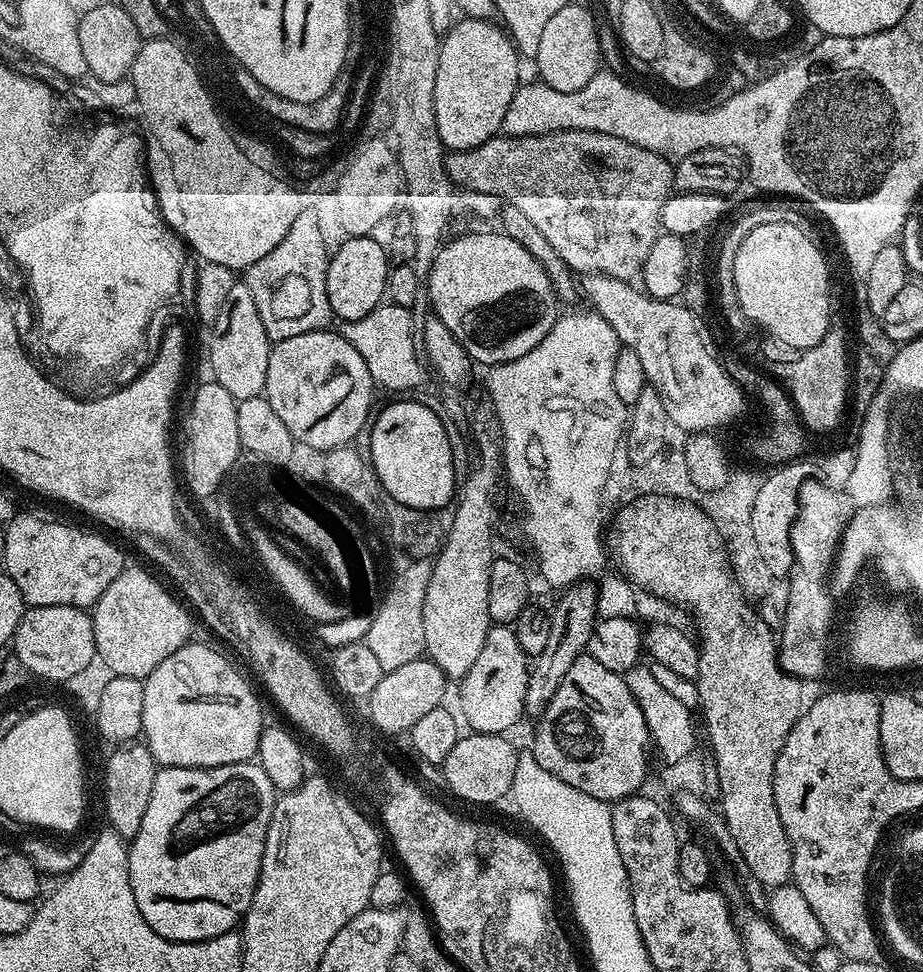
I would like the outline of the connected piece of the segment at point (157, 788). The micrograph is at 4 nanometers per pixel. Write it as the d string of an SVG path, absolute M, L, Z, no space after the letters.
M256 762L213 768L161 767L157 771L142 826L128 849L134 902L138 902L142 918L150 922L150 930L167 940L198 942L218 938L243 921L260 877L266 830L277 799L277 789Z

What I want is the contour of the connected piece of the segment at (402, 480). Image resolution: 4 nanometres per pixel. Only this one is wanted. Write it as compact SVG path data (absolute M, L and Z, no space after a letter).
M416 398L393 399L396 400L393 404L388 404L380 413L379 411L375 413L370 424L372 441L368 444L369 449L367 448L372 470L380 481L380 487L398 502L415 508L447 508L457 495L458 476L456 480L456 464L452 461L452 444L448 441L447 430L444 429L446 424L435 407L427 408L426 405L412 399Z

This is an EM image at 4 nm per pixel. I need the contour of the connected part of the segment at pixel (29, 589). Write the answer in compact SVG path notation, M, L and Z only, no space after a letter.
M24 512L13 515L7 521L4 532L4 568L3 571L12 579L14 586L22 594L25 605L38 606L74 606L91 609L98 598L118 578L118 574L126 567L126 560L116 544L95 536L92 532L83 532L72 524L59 524L56 520L43 520L40 516L31 516Z

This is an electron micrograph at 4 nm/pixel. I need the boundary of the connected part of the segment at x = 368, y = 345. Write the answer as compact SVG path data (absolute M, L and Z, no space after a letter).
M382 302L374 310L370 310L366 318L347 321L343 325L342 335L350 342L350 346L354 346L354 350L358 350L358 354L362 354L362 362L366 362L366 370L370 370L370 378L377 389L385 388L388 392L396 392L392 394L412 394L423 382L425 368L421 356L414 352L413 331L414 322L409 309L391 302Z

